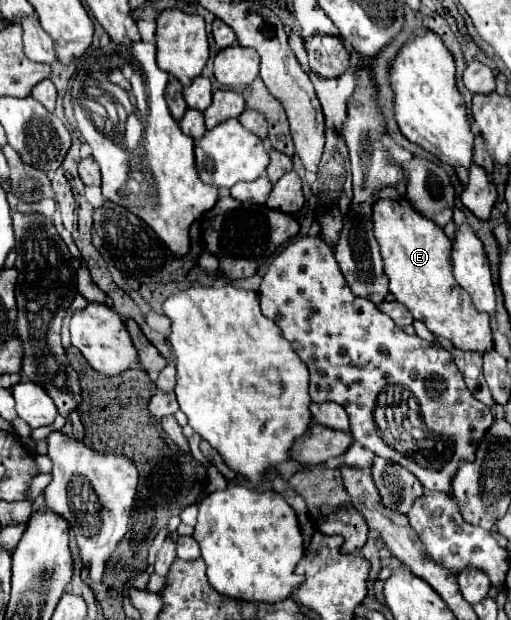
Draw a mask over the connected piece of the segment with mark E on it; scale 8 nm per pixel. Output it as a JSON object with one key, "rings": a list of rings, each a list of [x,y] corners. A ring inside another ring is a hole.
{"rings":[[[394,188],[384,190],[372,206],[374,238],[380,244],[384,272],[388,276],[390,292],[404,304],[412,316],[428,326],[430,332],[448,338],[458,350],[486,352],[492,348],[490,318],[476,312],[470,296],[458,286],[452,272],[452,244],[446,234],[426,216],[416,212],[410,202]]]}

